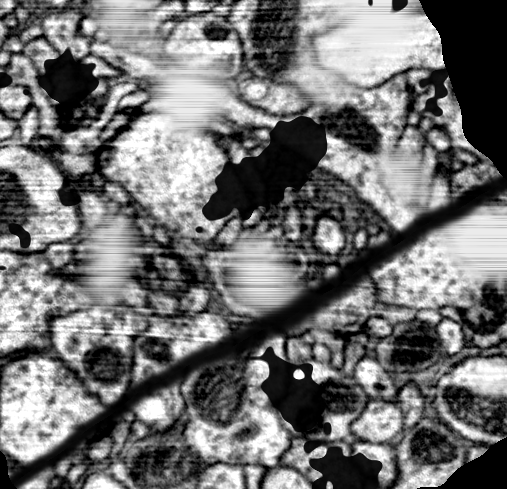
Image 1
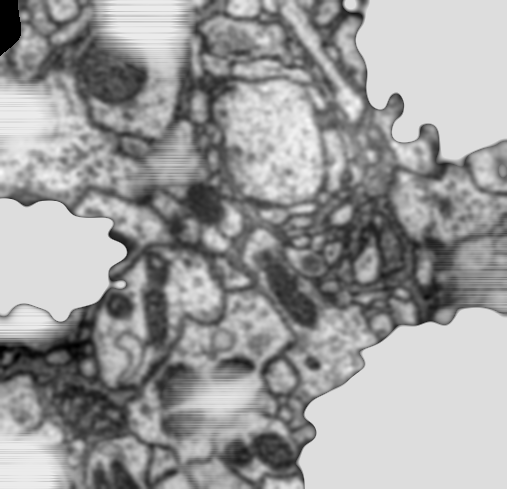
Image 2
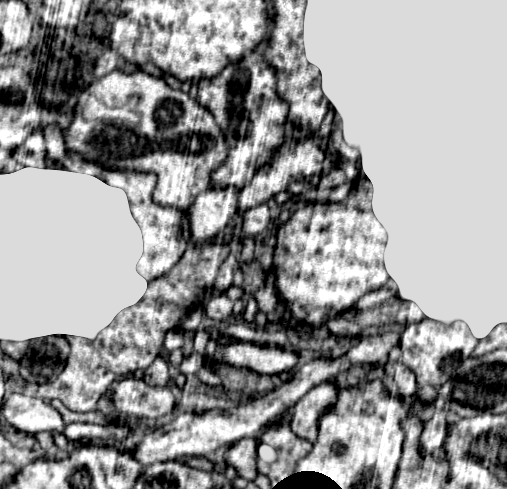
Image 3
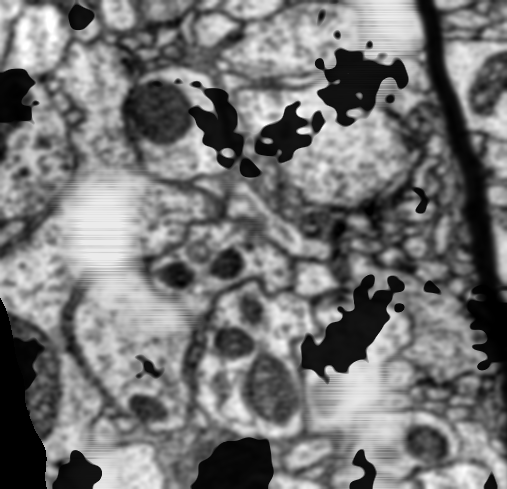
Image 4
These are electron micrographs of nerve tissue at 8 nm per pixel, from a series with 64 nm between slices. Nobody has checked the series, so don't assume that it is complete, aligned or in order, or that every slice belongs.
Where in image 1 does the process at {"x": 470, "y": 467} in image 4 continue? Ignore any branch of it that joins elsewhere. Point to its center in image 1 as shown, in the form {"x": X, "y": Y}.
{"x": 382, "y": 423}

